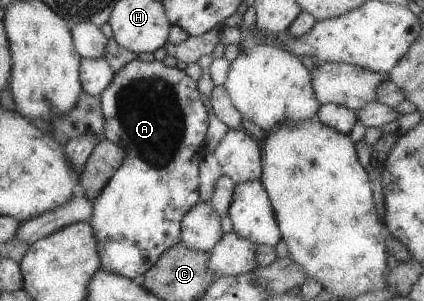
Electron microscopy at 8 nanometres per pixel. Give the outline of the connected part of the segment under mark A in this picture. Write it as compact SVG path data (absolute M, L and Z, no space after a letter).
M138 58L125 64L125 66L114 74L111 84L103 90L99 97L105 117L104 138L116 144L122 144L126 149L126 157L121 163L121 166L111 175L101 194L93 201L93 212L90 223L95 229L97 237L97 250L100 256L101 269L133 279L141 276L141 274L145 274L157 262L157 259L163 252L180 241L183 217L192 206L195 206L195 203L201 201L198 191L200 183L198 168L204 156L201 156L201 152L197 152L197 150L203 150L203 142L205 142L208 129L208 112L203 105L203 100L201 100L198 81L193 80L186 73L185 67L181 65L176 67L165 66L162 60L157 59L142 61Z

